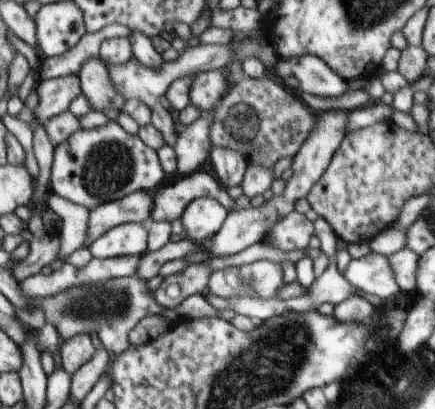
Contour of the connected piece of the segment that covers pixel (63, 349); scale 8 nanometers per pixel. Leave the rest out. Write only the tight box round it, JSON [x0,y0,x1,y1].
[59,335,94,374]

